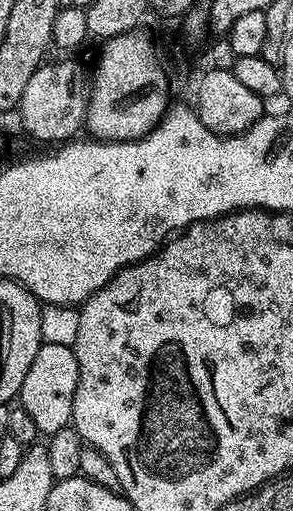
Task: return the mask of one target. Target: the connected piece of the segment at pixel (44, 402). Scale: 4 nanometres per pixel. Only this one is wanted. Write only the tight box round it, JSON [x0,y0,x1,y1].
[17,342,79,437]

